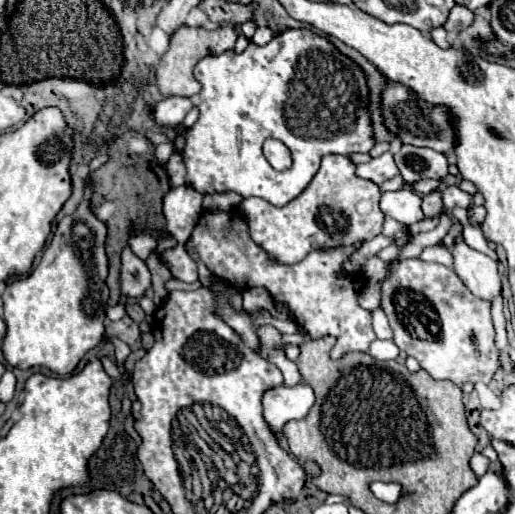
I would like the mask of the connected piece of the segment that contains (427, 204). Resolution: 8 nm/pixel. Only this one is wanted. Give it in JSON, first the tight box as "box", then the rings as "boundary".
{"box":[422,189,442,217],"boundary":[[[436,189],[436,191],[428,193],[428,195],[422,195],[422,201],[424,201],[422,211],[424,211],[426,217],[432,217],[432,215],[442,211],[442,191],[440,189]]]}

